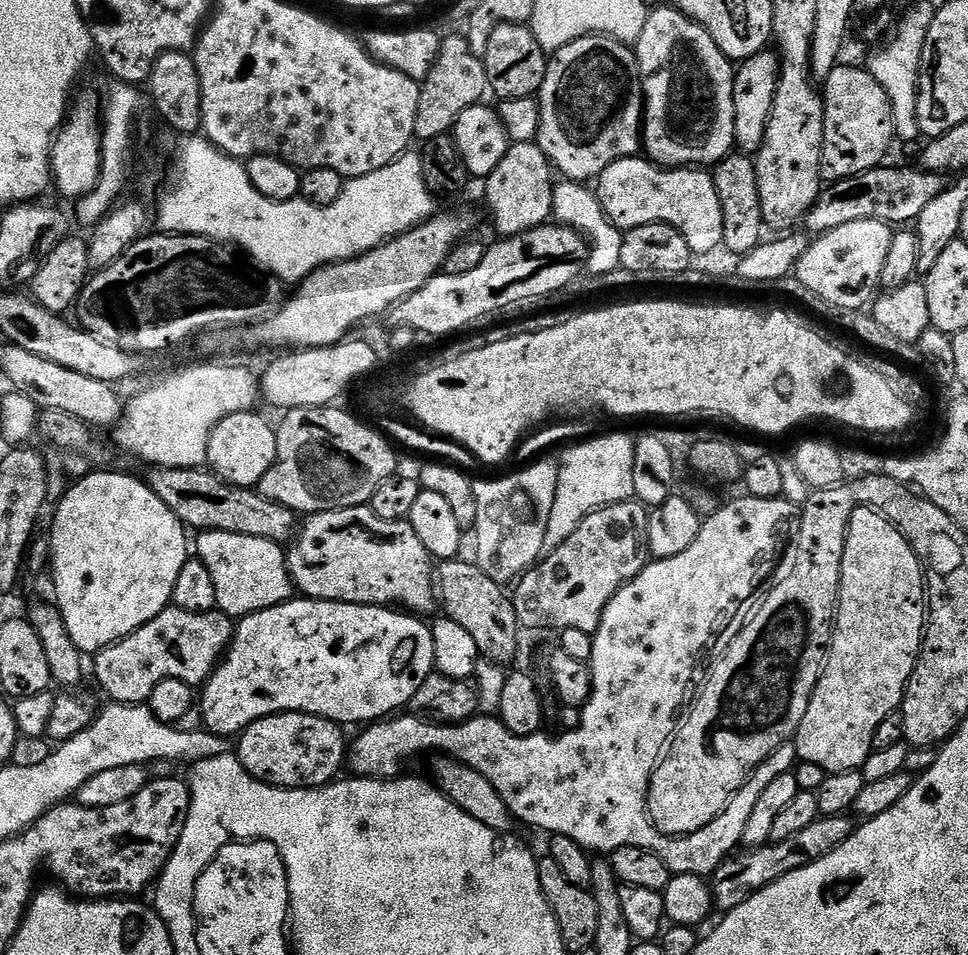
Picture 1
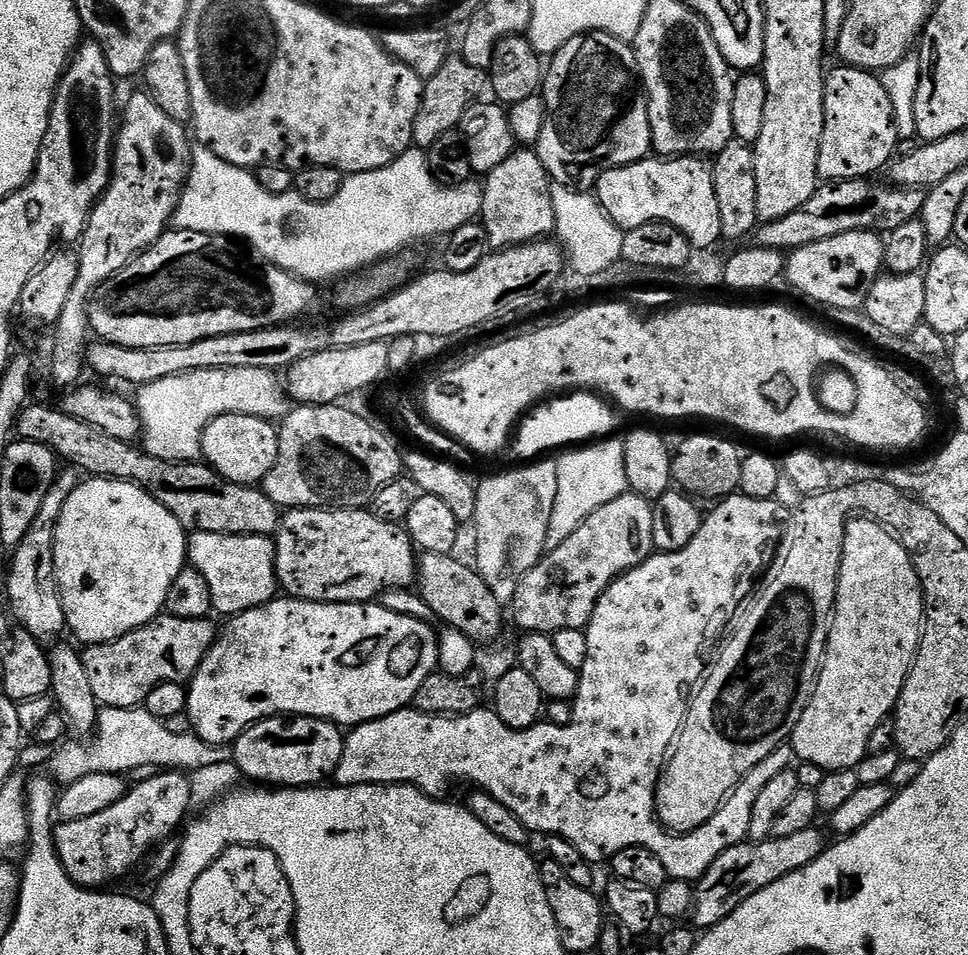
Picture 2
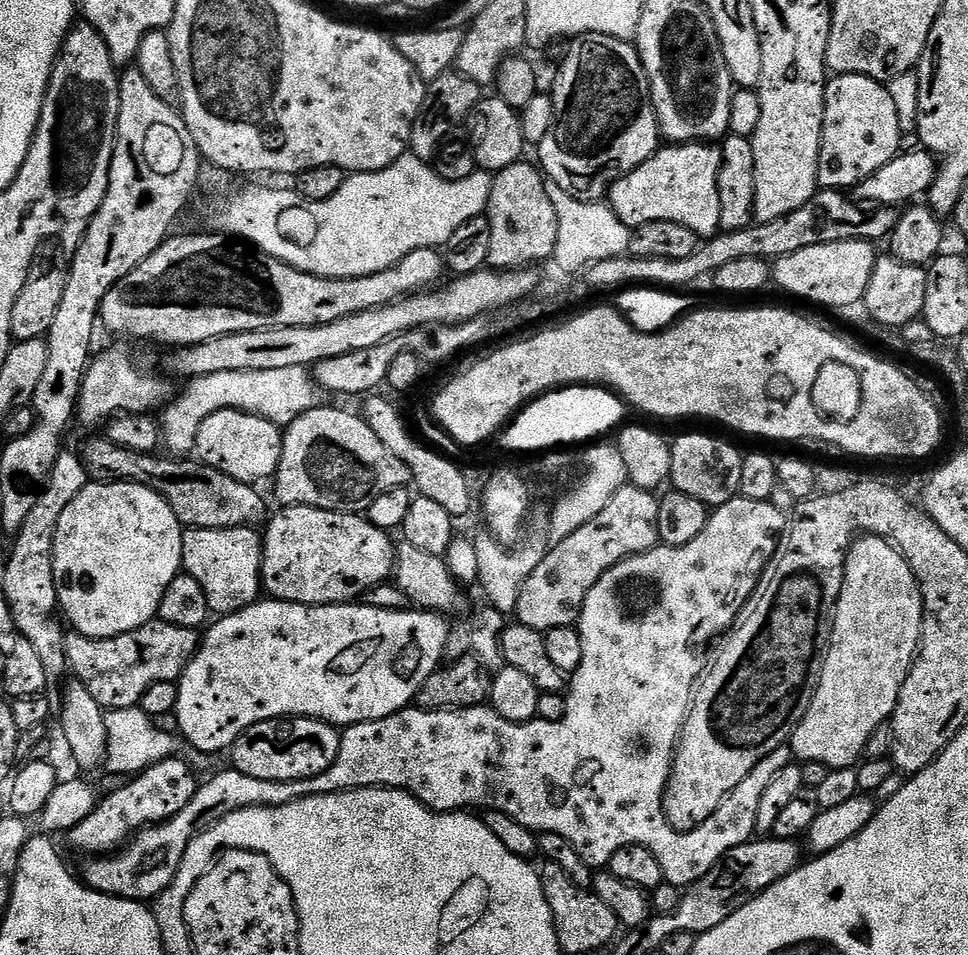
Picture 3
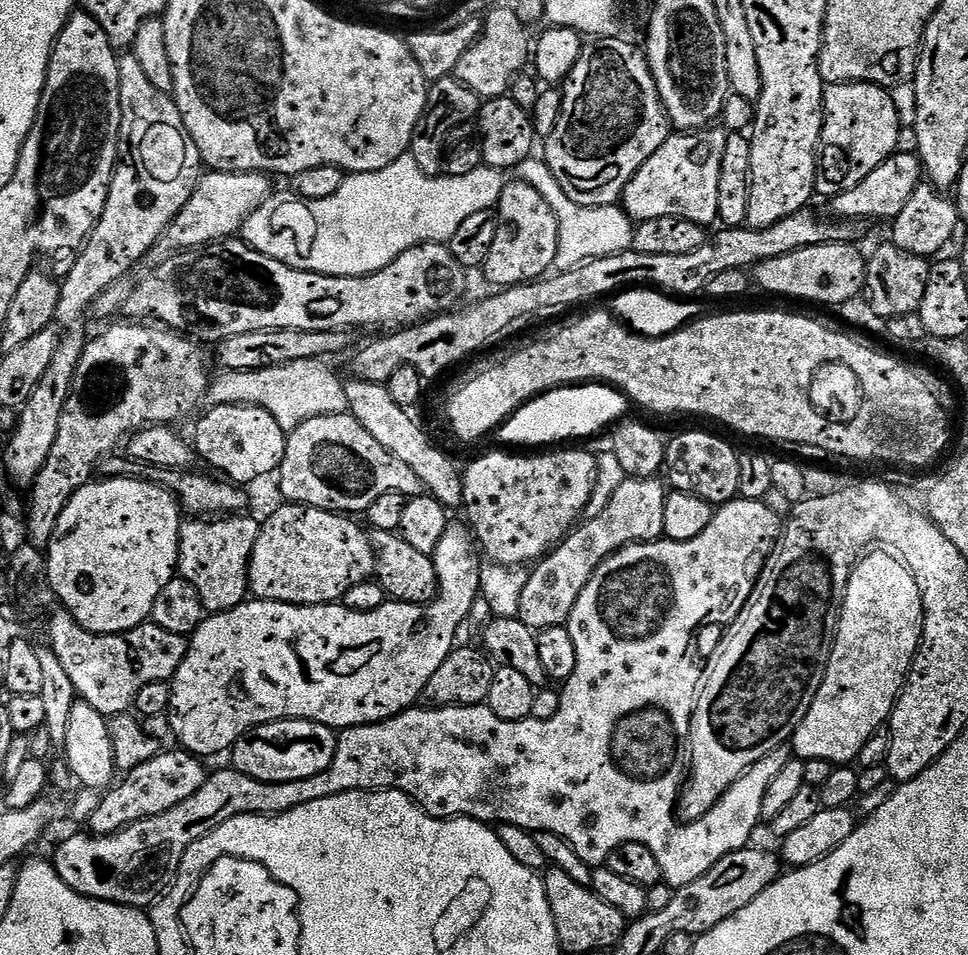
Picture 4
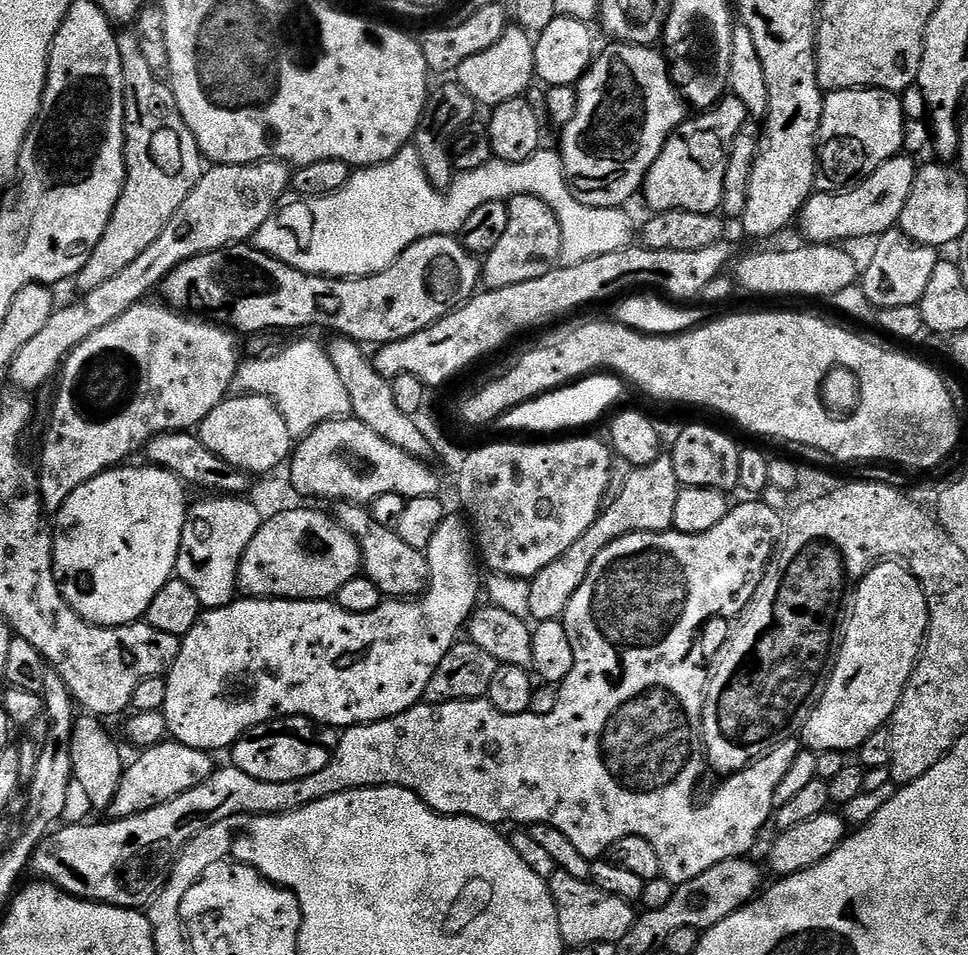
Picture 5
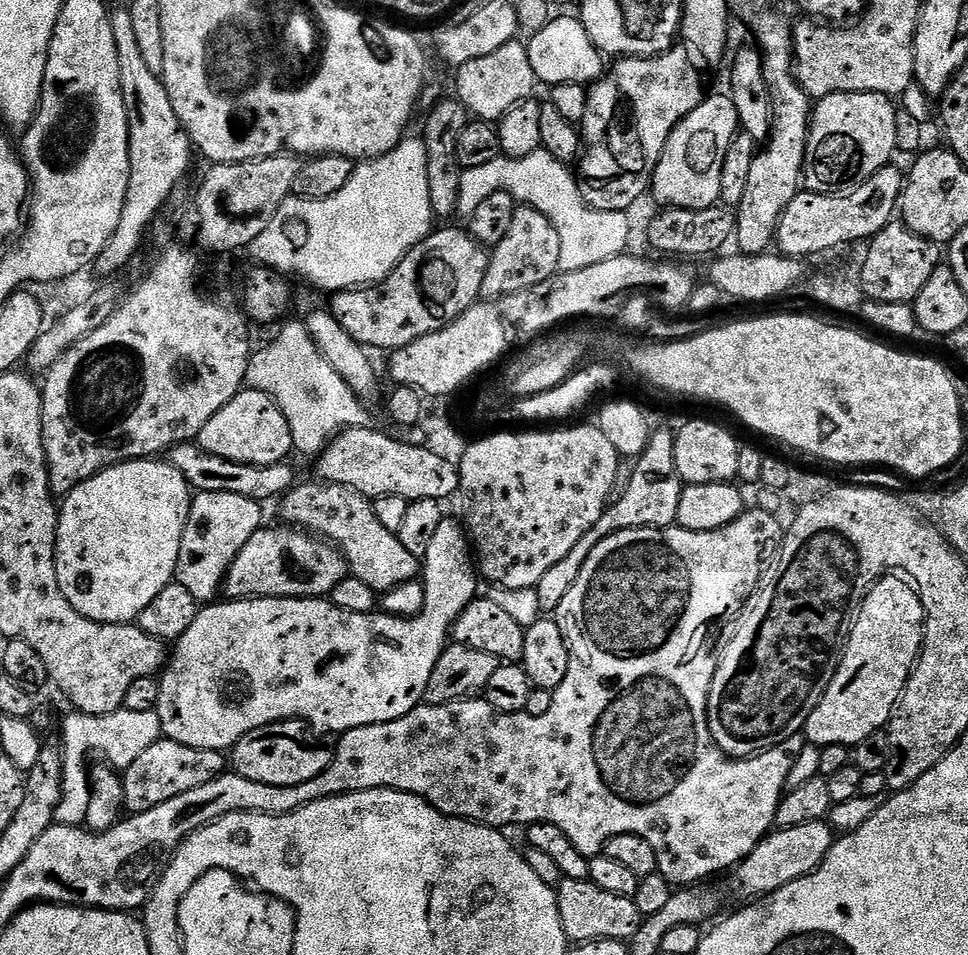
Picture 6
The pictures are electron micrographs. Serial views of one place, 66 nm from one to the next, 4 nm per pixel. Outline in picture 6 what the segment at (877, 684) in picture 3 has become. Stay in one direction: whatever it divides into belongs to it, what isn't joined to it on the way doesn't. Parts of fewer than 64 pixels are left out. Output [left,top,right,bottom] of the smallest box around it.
[804,574,924,749]

